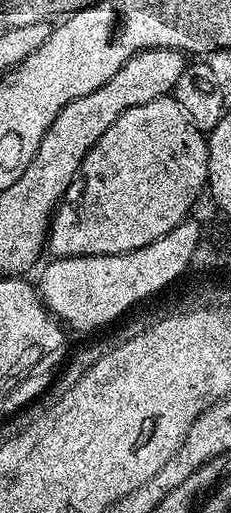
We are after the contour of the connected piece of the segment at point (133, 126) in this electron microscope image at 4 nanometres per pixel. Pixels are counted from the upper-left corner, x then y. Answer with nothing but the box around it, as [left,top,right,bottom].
[48,97,209,259]

